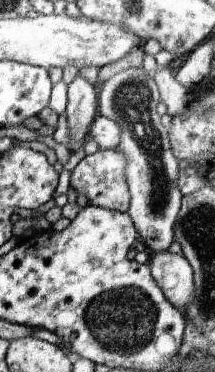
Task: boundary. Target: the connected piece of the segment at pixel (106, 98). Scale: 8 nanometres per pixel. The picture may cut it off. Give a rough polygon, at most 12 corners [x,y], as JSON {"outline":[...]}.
{"outline":[[113,74],[98,115],[123,132],[131,201],[147,250],[173,243],[184,197],[157,84]]}

